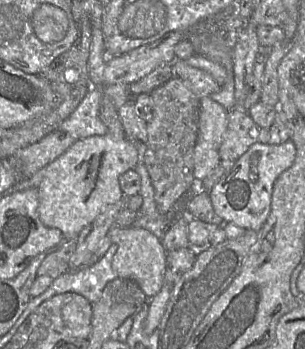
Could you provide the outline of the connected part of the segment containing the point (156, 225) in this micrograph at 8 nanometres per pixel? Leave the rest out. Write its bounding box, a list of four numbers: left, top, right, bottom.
[131,163,169,240]

